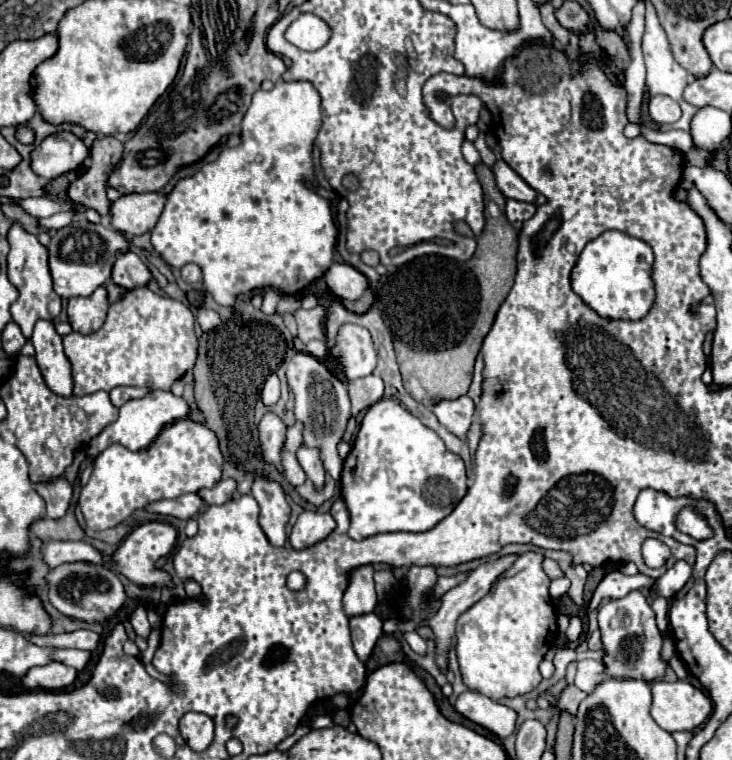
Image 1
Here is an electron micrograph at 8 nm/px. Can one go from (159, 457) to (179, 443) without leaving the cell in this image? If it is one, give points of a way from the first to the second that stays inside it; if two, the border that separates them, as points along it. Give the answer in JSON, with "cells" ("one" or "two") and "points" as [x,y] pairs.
{"cells":"one","points":[[155,452],[166,435]]}

